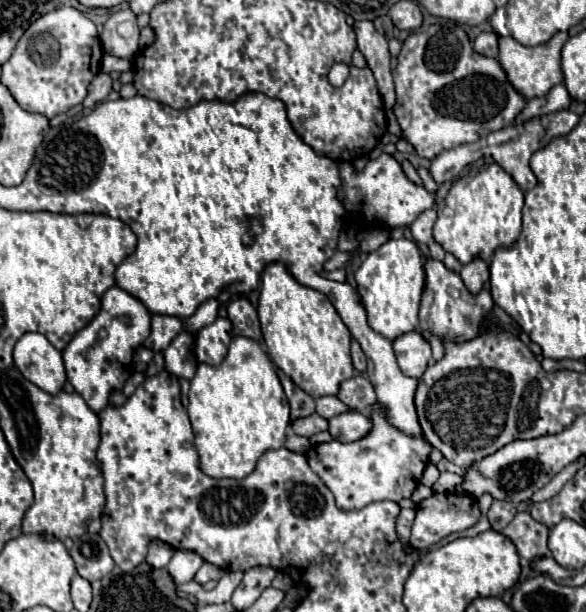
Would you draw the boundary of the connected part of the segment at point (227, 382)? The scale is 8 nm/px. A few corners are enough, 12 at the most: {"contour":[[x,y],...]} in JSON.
{"contour":[[256,340],[190,380],[200,468],[246,478],[290,406]]}

